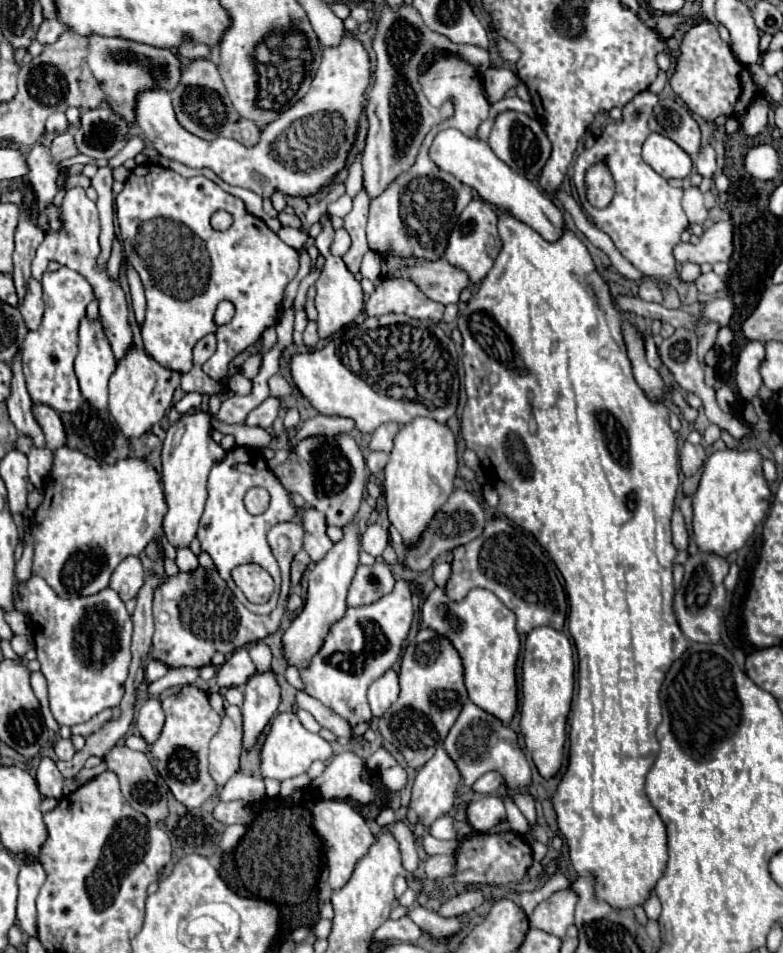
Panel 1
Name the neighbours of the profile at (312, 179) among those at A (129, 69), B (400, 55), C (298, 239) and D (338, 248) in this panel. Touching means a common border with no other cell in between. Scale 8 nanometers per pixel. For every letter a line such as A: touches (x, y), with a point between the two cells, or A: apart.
A: touches (143, 92)
B: touches (369, 87)
C: apart
D: apart

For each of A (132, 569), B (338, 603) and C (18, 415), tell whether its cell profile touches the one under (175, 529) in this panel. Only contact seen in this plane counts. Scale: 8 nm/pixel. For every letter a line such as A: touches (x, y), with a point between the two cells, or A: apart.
A: apart
B: apart
C: apart

